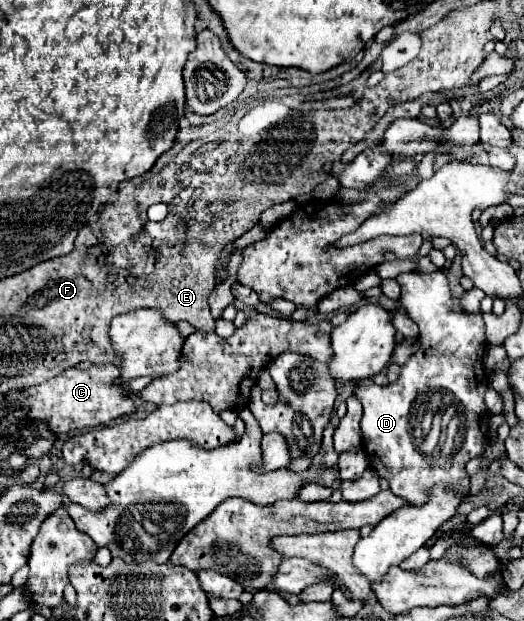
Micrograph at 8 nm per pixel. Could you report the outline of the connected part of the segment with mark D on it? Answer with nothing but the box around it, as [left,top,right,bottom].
[353,271,489,505]

